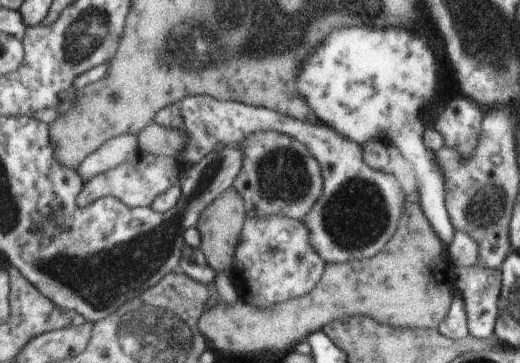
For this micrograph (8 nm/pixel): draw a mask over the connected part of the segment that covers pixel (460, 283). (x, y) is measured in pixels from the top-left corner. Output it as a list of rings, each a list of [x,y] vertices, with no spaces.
[[[455,266],[456,287],[461,297],[467,332],[475,340],[490,338],[496,332],[498,299],[502,288],[499,268]]]

